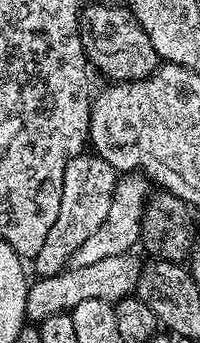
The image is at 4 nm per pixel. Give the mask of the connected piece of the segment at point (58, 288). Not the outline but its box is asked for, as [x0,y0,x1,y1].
[27,253,143,322]

